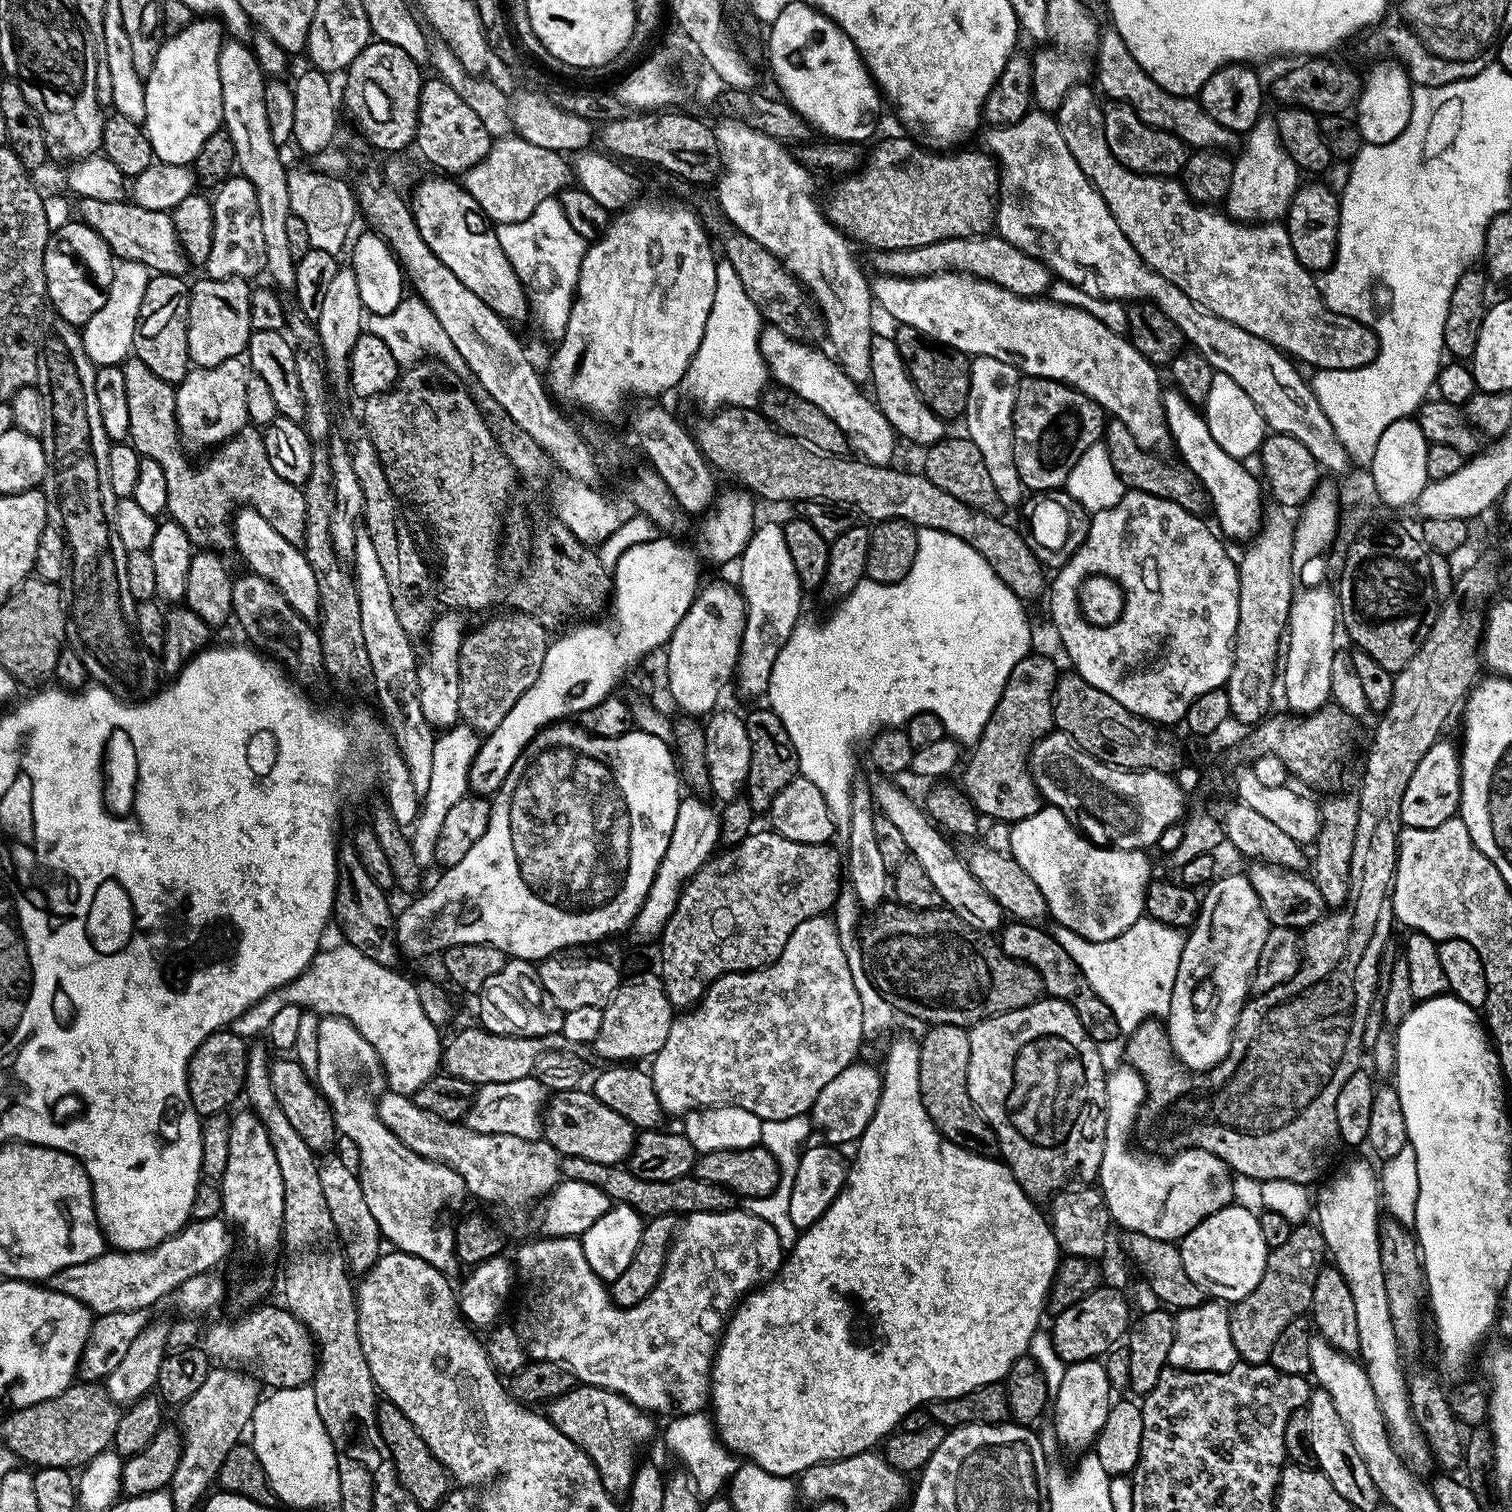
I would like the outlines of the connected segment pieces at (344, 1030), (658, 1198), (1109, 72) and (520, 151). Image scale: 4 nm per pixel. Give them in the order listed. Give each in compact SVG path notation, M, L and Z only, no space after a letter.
M324 1016L318 1026L318 1070L314 1083L320 1090L320 1095L332 1107L332 1116L336 1119L337 1133L358 1146L361 1154L359 1170L362 1195L366 1198L366 1206L370 1206L370 1214L374 1214L374 1222L378 1222L380 1235L388 1240L393 1249L414 1254L422 1258L422 1262L430 1262L440 1272L452 1274L458 1268L456 1258L456 1238L451 1227L440 1224L440 1215L447 1204L452 1204L461 1195L465 1195L464 1180L455 1170L445 1164L440 1164L430 1158L422 1158L422 1154L414 1154L406 1142L402 1142L382 1122L378 1111L378 1098L386 1091L384 1067L370 1042L358 1034L358 1030L340 1016Z
M565 1156L560 1161L561 1175L567 1180L589 1182L598 1186L615 1203L626 1204L635 1209L645 1219L662 1216L685 1216L690 1213L726 1213L735 1211L740 1204L735 1192L698 1179L689 1174L670 1182L650 1182L648 1179L638 1178L627 1167L615 1164L590 1162L589 1159L577 1156Z
M1108 30L1108 33L1101 35L1098 40L1098 51L1094 56L1094 72L1100 76L1099 91L1103 93L1108 100L1117 100L1119 104L1129 104L1152 128L1161 128L1167 132L1173 132L1181 142L1187 144L1192 150L1219 150L1221 153L1232 154L1241 147L1241 133L1234 130L1226 130L1206 110L1201 106L1199 99L1190 96L1175 96L1173 92L1167 92L1150 74L1138 66L1138 62L1130 54L1126 42L1114 30Z
M504 134L493 139L492 149L478 166L463 173L462 185L493 225L522 222L542 202L559 197L573 183L573 169L564 160L567 159L559 152L542 150L542 146L534 146L534 142L526 142L515 134Z

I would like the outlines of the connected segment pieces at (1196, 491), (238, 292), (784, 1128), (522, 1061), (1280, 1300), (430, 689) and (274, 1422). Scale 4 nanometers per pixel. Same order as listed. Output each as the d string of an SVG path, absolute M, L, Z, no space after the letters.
M1112 418L1105 423L1102 442L1110 454L1110 466L1114 466L1114 474L1118 474L1125 489L1173 500L1178 502L1178 506L1187 508L1198 517L1203 517L1204 511L1206 513L1209 511L1208 494L1203 486L1196 483L1192 473L1183 466L1175 468L1172 464L1164 464L1160 454L1142 447L1134 438L1134 434L1130 434L1130 430L1126 430L1126 426L1120 420Z
M232 276L227 280L202 278L191 285L188 294L188 359L195 367L213 368L227 360L234 360L245 355L248 340L253 334L250 322L250 294L252 288L247 279Z
M807 1115L781 1120L762 1120L760 1144L769 1150L777 1160L780 1170L779 1184L775 1192L767 1197L745 1198L741 1201L741 1209L774 1226L779 1242L785 1250L790 1250L796 1244L800 1230L790 1220L790 1193L793 1190L794 1175L797 1174L798 1162L802 1149L809 1143L808 1135L813 1135L814 1129L811 1119Z
M473 1026L464 1028L442 1048L442 1068L449 1076L457 1076L477 1086L494 1082L518 1082L536 1071L538 1058L546 1051L562 1052L569 1047L567 1038L554 1036L503 1036Z
M1301 1222L1293 1227L1290 1239L1277 1248L1271 1249L1266 1262L1266 1270L1262 1274L1262 1282L1246 1298L1235 1301L1228 1313L1230 1322L1230 1338L1234 1342L1237 1357L1245 1364L1267 1364L1270 1350L1274 1350L1274 1342L1286 1326L1297 1318L1303 1317L1312 1307L1314 1298L1314 1282L1321 1268L1326 1264L1326 1249L1319 1227L1308 1222Z
M437 615L431 631L426 636L428 653L423 654L417 670L418 690L420 691L422 713L429 723L444 730L460 720L460 647L466 635L466 627L459 615Z
M311 1386L269 1391L256 1404L250 1425L251 1436L250 1447L277 1501L292 1508L324 1508L339 1501L336 1451L330 1442L330 1434L326 1434L326 1426L322 1426L322 1418L318 1418Z

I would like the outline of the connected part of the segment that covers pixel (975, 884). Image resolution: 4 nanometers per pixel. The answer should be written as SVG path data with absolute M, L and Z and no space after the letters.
M876 778L871 781L872 799L879 815L885 816L890 822L894 822L894 826L898 826L908 846L911 859L916 860L926 870L930 882L934 882L941 905L948 911L958 914L958 918L962 918L970 926L989 934L995 933L1005 923L1004 909L982 888L967 863L961 857L960 860L956 857L956 852L948 841L951 839L937 827L923 807L917 801L915 804L896 783L897 781L892 778Z

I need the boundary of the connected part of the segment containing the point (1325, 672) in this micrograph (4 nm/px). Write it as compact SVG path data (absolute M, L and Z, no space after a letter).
M1308 586L1297 591L1288 615L1286 651L1282 656L1282 680L1284 676L1284 696L1293 708L1291 711L1296 714L1316 712L1329 703L1332 694L1330 662L1334 662L1334 654L1338 651L1338 596L1333 589L1331 592L1324 587Z

